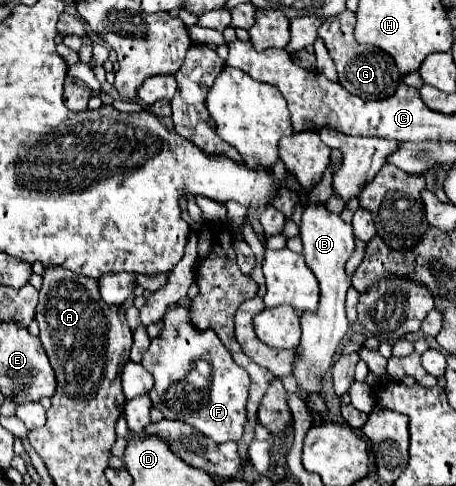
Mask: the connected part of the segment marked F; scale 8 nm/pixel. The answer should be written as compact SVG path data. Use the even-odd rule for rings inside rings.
M168 306L164 318L164 328L160 336L150 342L148 352L142 358L142 366L154 376L154 388L150 390L150 400L168 420L184 420L196 430L212 438L216 444L238 442L246 424L246 404L250 378L244 368L240 368L228 348L220 342L214 330L198 330L186 306ZM198 360L210 364L210 376L202 376L196 370Z

